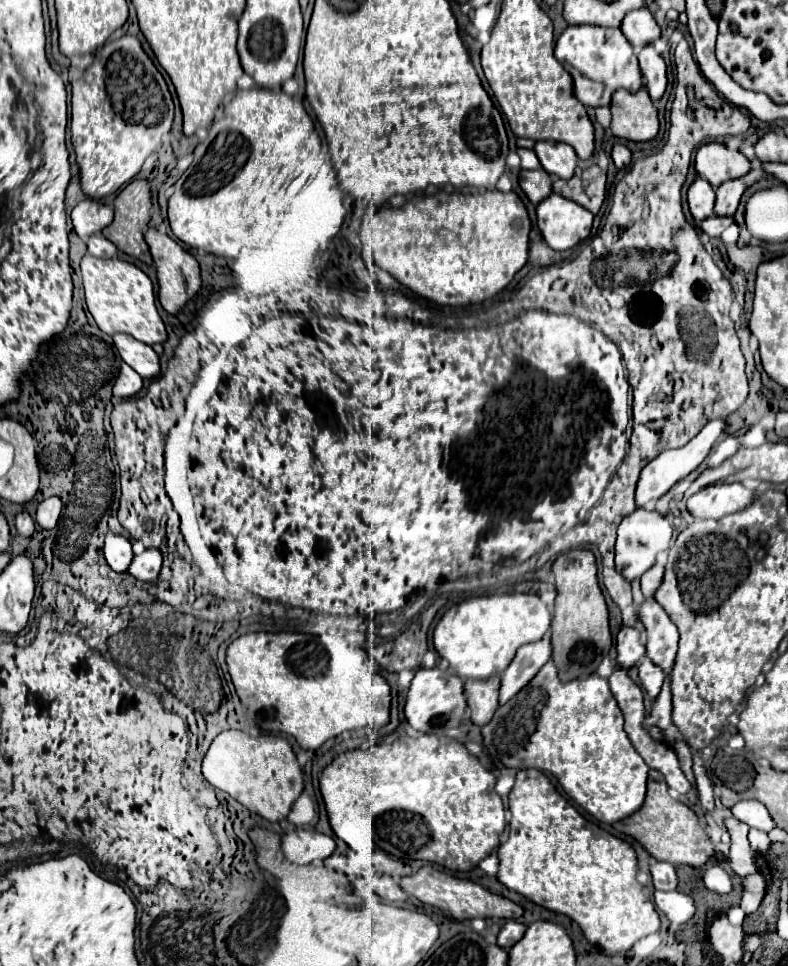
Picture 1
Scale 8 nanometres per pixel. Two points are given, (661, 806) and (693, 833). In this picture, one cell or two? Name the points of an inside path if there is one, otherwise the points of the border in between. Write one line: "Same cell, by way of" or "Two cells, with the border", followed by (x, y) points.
Same cell, by way of (682, 814)

